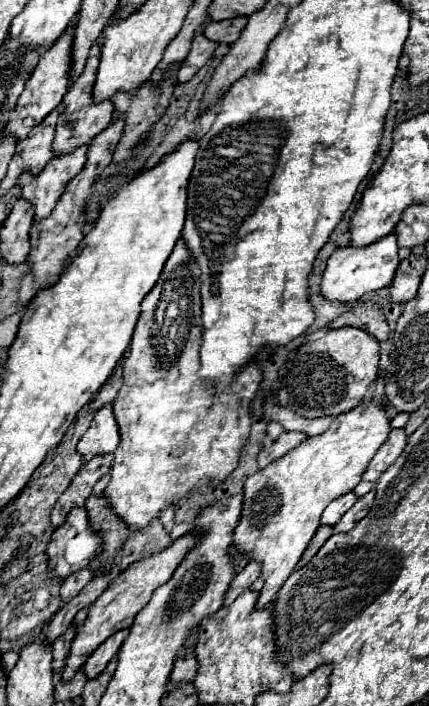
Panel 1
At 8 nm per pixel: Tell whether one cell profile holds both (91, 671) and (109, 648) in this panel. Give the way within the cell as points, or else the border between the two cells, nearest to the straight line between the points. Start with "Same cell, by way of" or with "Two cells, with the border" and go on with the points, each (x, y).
Same cell, by way of (98, 659)

